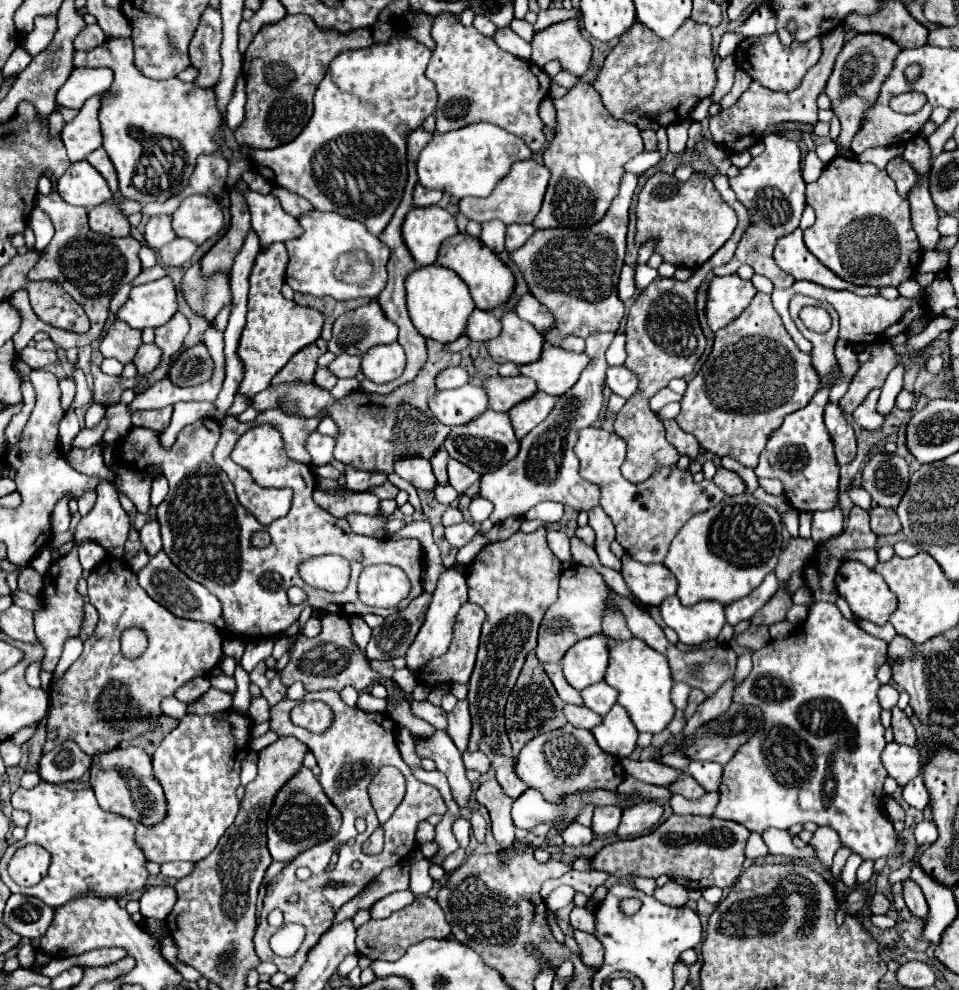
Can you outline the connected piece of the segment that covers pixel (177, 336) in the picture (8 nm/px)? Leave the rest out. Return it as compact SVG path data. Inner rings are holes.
M176 312L168 324L156 328L156 344L158 344L158 346L162 348L162 352L164 352L164 356L162 356L162 360L164 360L162 366L164 366L164 368L166 368L168 358L182 348L184 338L186 338L186 334L188 334L188 328L190 328L190 326L188 326L188 320L186 320L184 314L180 314L180 312Z

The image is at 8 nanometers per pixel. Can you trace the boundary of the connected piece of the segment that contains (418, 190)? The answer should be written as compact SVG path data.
M416 184L414 188L414 204L416 206L434 206L438 204L442 198L440 190L428 190L422 184Z

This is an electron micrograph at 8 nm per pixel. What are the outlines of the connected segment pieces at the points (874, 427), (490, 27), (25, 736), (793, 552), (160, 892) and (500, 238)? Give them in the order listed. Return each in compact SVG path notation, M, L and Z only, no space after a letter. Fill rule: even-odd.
M880 390L870 392L868 398L864 400L864 404L860 404L860 406L856 408L856 412L852 414L854 420L856 420L856 424L862 426L862 428L868 430L868 432L880 432L882 426L884 426L884 416L878 414L878 410L876 410L878 396L880 396Z
M476 14L476 16L474 16L473 27L476 28L480 34L490 36L490 38L492 38L492 34L496 32L496 26L494 26L488 18L484 18L482 14Z
M35 722L32 725L20 729L14 735L12 735L12 739L16 744L22 745L23 743L27 742L34 734L35 729L39 722Z
M790 538L788 544L784 546L782 554L780 554L780 562L776 566L776 576L780 580L780 584L784 584L792 572L802 570L802 566L808 562L808 556L812 556L812 552L816 550L816 544L812 538Z
M148 886L140 898L140 914L144 918L166 920L177 901L177 893L172 886Z
M490 220L490 222L482 222L482 232L480 232L480 240L492 248L494 252L502 252L504 250L504 232L506 232L506 224L502 224L500 220Z

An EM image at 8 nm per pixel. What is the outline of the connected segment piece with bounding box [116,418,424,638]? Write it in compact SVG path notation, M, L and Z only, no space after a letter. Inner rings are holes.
M212 418L206 420L198 420L194 424L184 426L178 432L178 438L174 442L174 446L170 450L162 450L160 446L160 434L148 428L136 428L132 426L128 430L128 434L120 440L118 448L116 448L116 462L120 466L139 470L144 472L150 466L160 466L162 474L168 478L170 484L170 492L168 498L158 506L158 524L162 528L162 542L164 542L164 552L168 554L168 558L192 580L204 584L214 596L218 596L218 600L222 602L224 608L224 620L228 622L228 626L238 632L238 634L246 634L246 636L276 636L282 630L290 628L294 622L298 622L300 612L308 606L306 602L300 606L292 606L288 600L288 588L290 586L300 586L304 588L308 594L314 594L310 598L310 606L314 610L320 612L332 612L332 614L346 614L346 616L362 616L362 614L380 614L380 616L390 616L394 612L394 608L382 610L382 608L370 608L366 604L360 602L358 598L358 576L360 572L370 566L370 564L392 564L398 566L406 572L411 583L410 594L398 604L398 610L404 608L404 604L410 604L414 598L418 598L424 590L422 590L422 562L424 562L424 548L420 544L420 540L416 538L398 538L398 540L378 540L378 538L368 538L368 536L360 536L354 534L350 530L350 524L346 520L338 520L332 514L328 514L326 510L322 510L320 506L314 504L312 500L312 492L316 488L316 476L312 474L310 466L304 462L296 462L292 458L288 458L286 450L284 450L284 442L280 432L270 426L270 424L262 424L262 426L252 426L250 430L246 430L240 436L240 442L236 442L236 448L232 452L232 458L236 464L240 464L242 468L246 468L252 478L260 484L260 486L272 486L272 488L292 488L294 490L294 500L292 500L292 508L290 512L280 518L274 520L270 526L262 526L246 508L240 506L234 486L228 480L226 472L216 466L212 452L214 446L218 444L220 438L220 424ZM258 530L266 530L272 538L270 546L266 548L254 548L250 538L254 532ZM332 552L342 552L342 556L346 556L352 564L352 580L350 586L342 592L342 594L332 594L326 590L316 590L312 586L304 586L304 580L300 578L298 566L314 556L322 556L322 554L332 554Z

